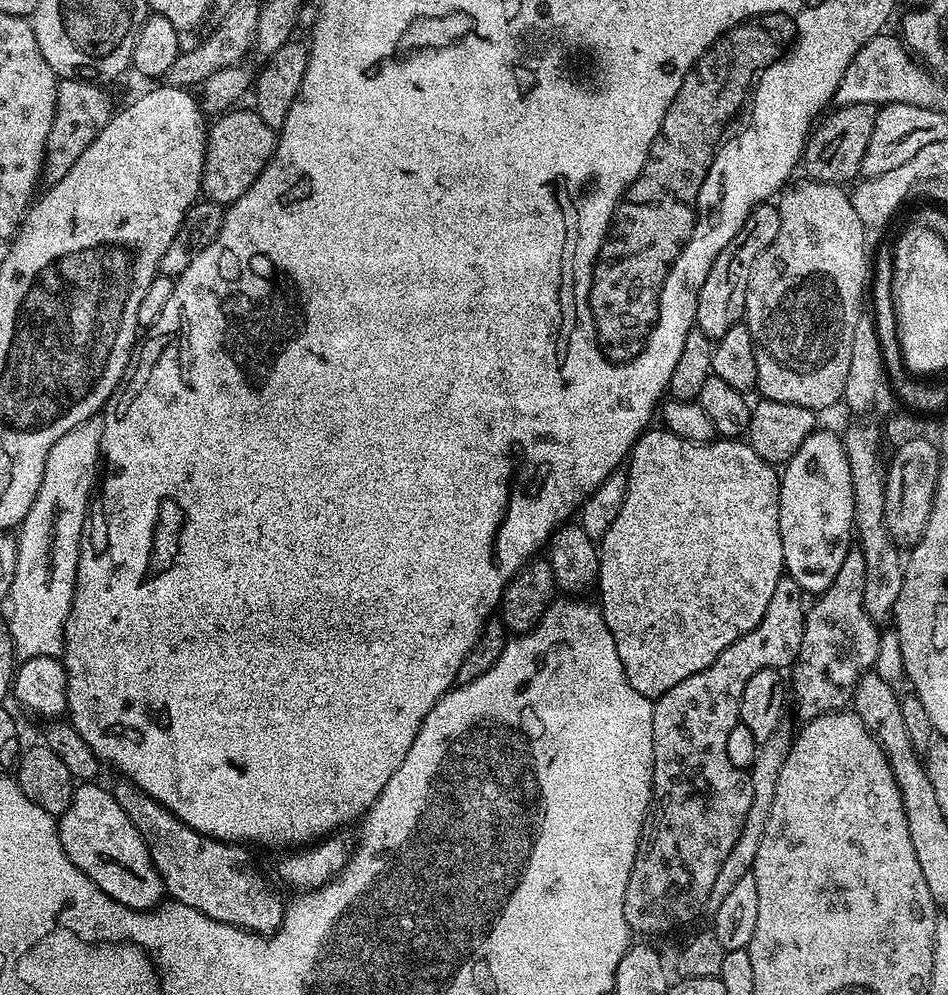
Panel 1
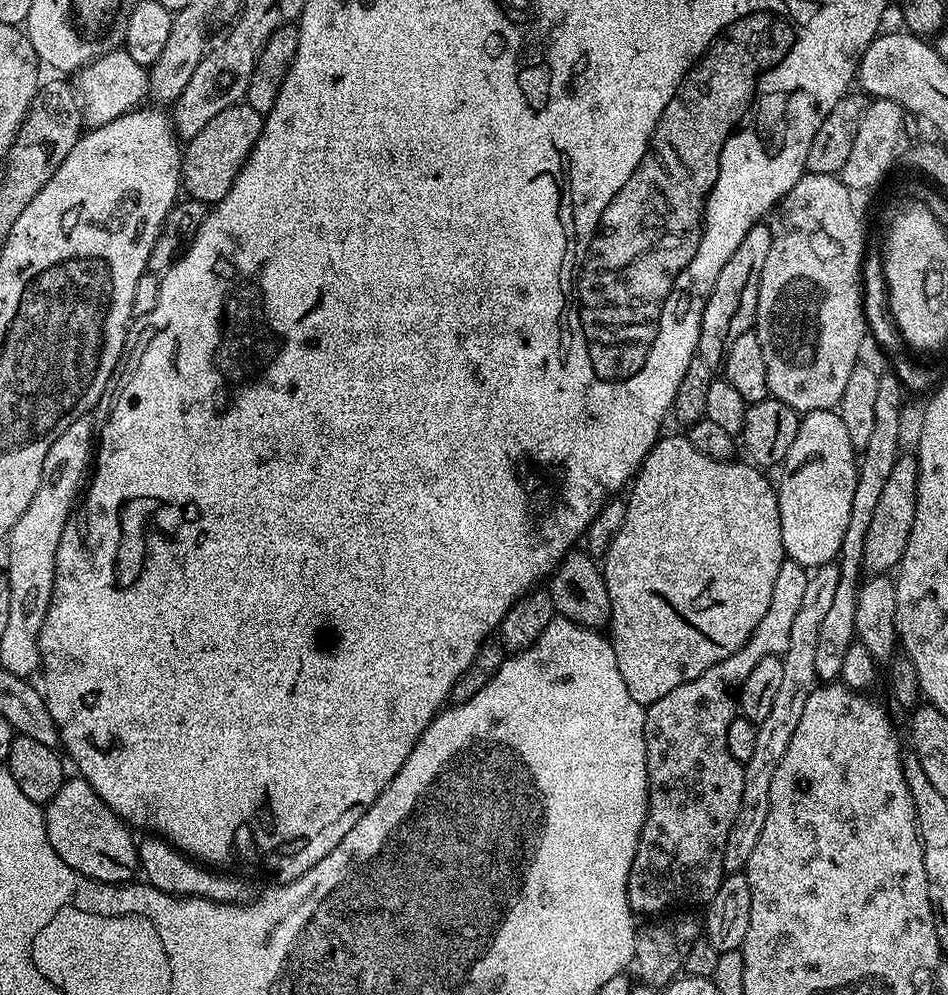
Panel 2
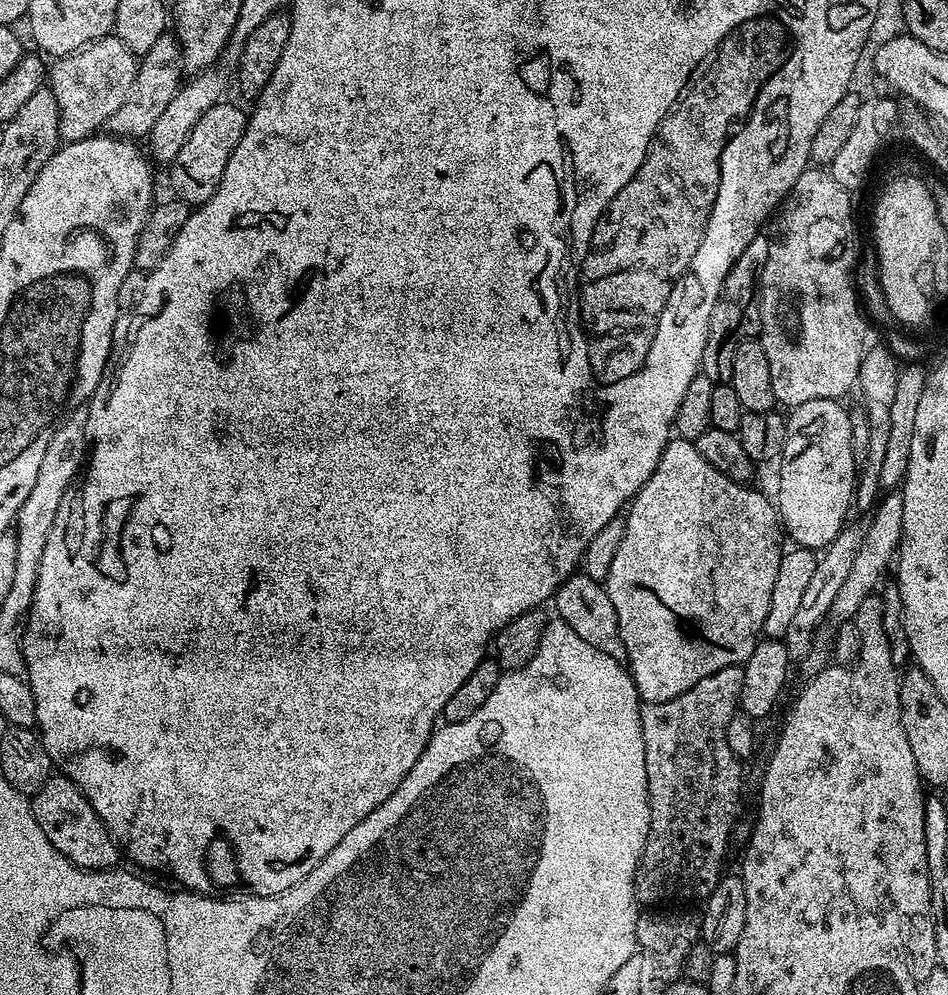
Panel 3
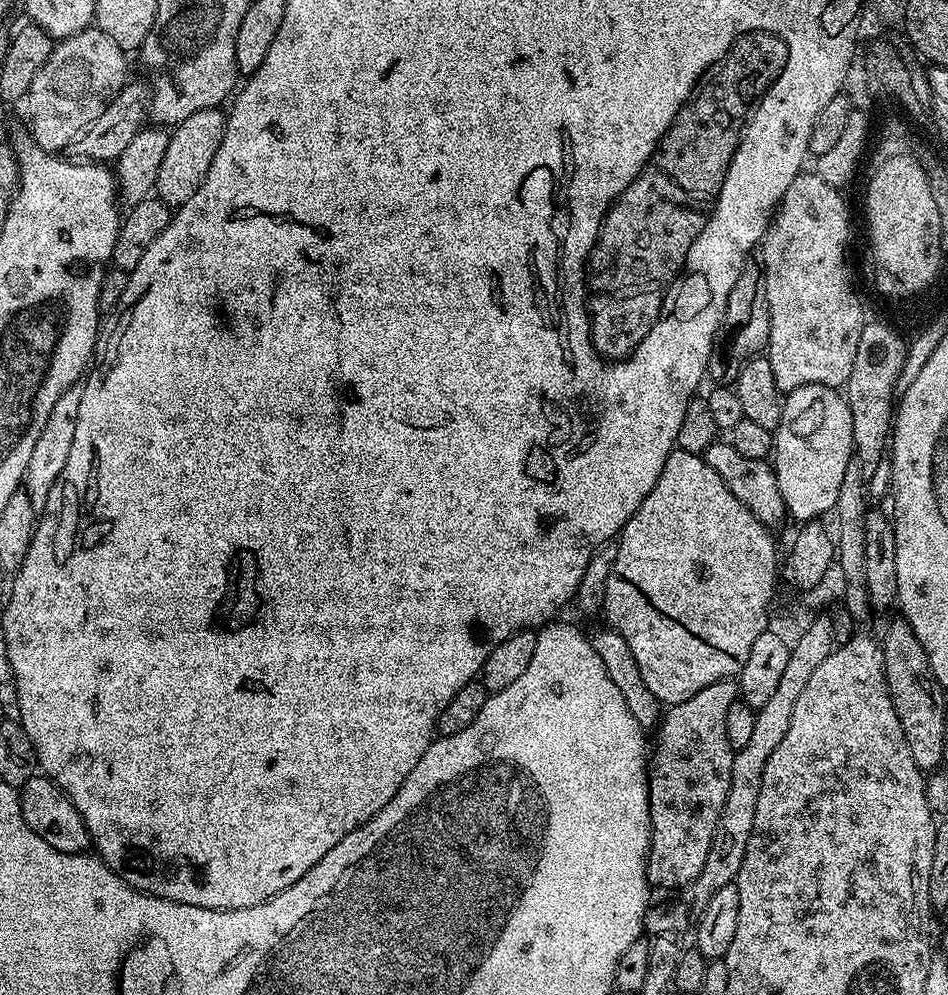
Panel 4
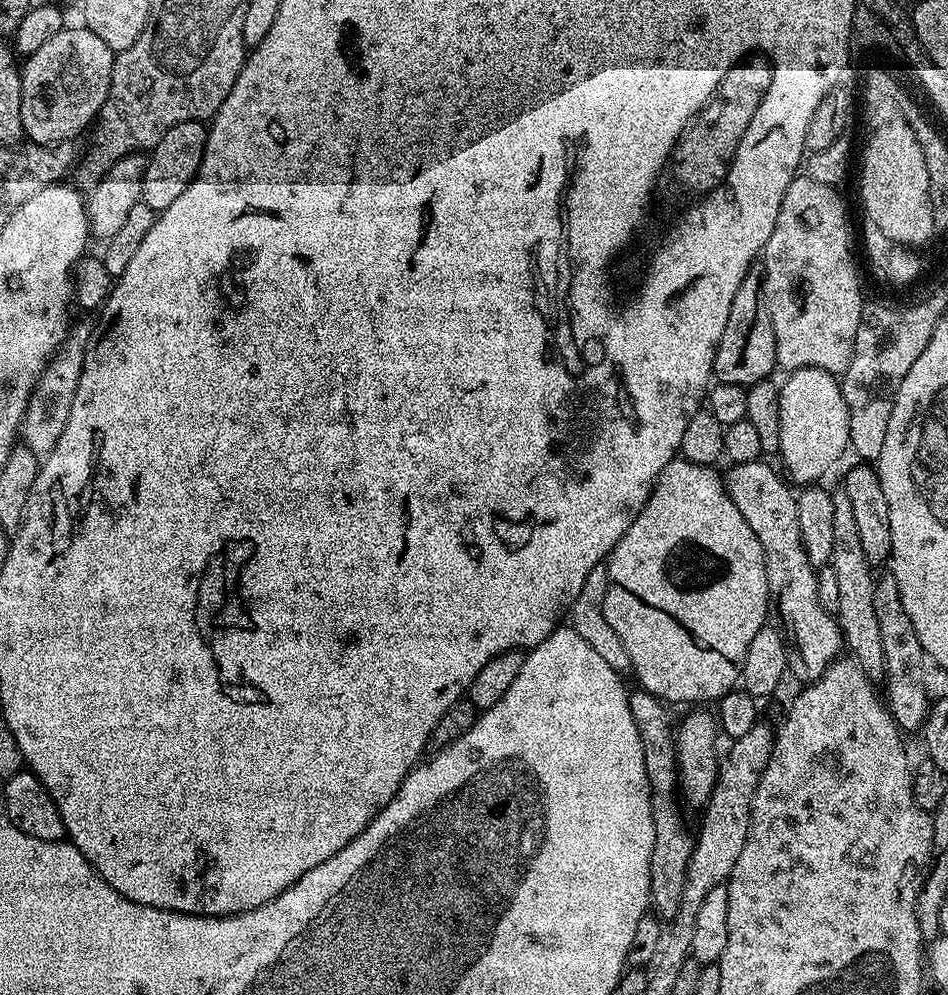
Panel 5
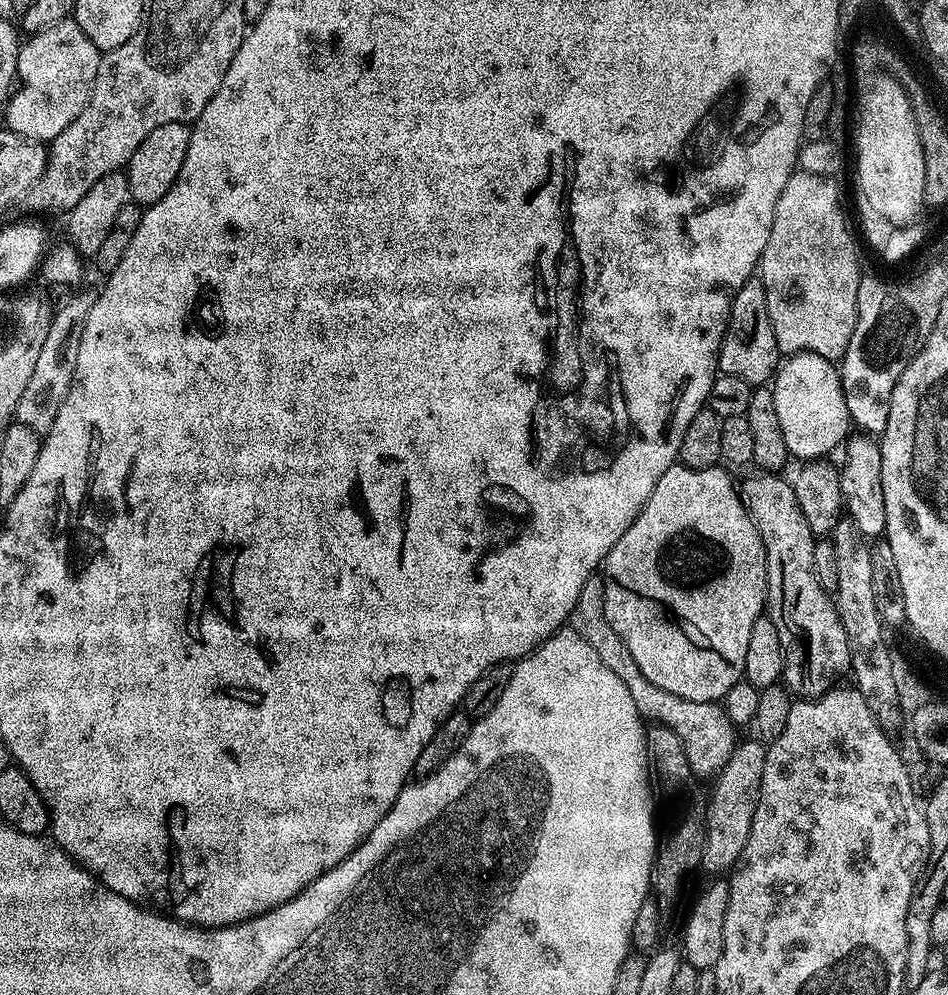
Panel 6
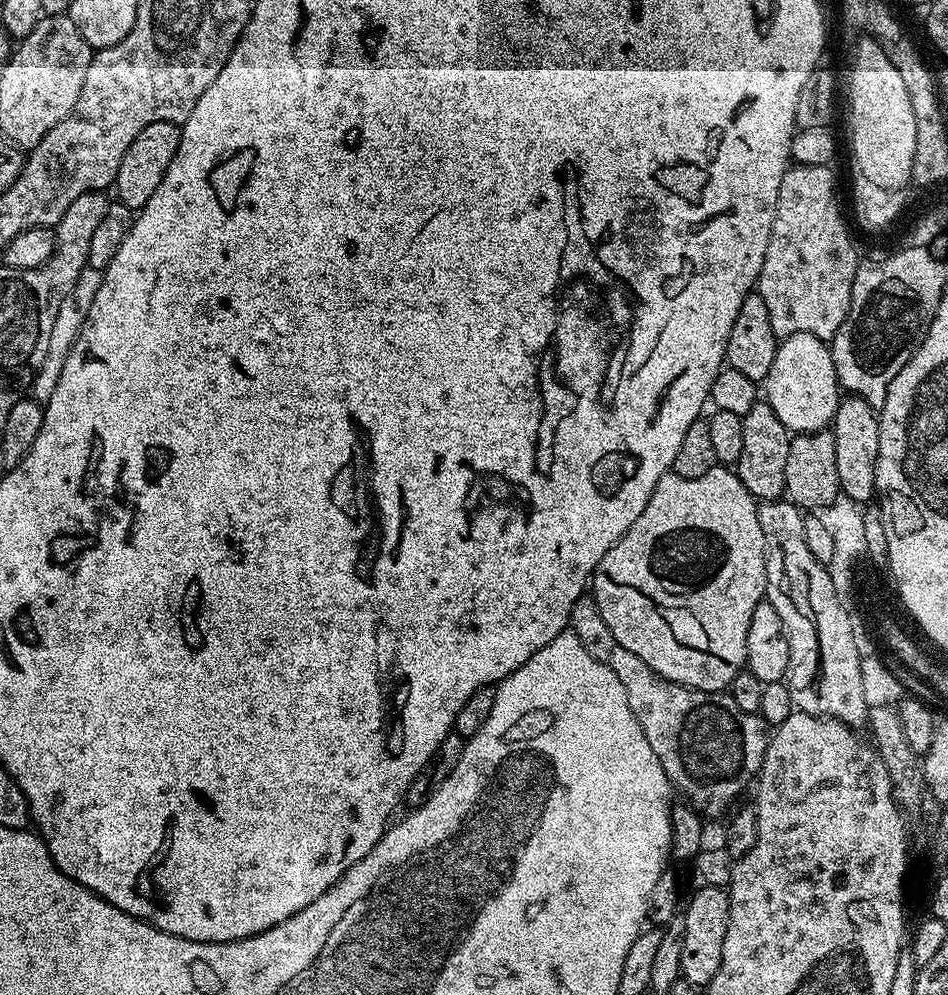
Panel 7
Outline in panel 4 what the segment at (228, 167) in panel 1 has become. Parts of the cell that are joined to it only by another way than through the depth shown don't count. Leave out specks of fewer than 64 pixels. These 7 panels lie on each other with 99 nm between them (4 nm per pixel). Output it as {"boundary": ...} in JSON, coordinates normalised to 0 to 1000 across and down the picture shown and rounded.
{"boundary":[[[232,109],[222,111],[209,111],[209,115],[200,115],[190,125],[180,130],[175,156],[171,159],[171,168],[167,171],[167,183],[164,196],[175,206],[189,207],[196,203],[213,187],[217,179],[217,173],[222,171],[222,165],[226,163],[226,157],[230,155],[230,147],[234,147],[234,137],[238,131],[238,117]]]}

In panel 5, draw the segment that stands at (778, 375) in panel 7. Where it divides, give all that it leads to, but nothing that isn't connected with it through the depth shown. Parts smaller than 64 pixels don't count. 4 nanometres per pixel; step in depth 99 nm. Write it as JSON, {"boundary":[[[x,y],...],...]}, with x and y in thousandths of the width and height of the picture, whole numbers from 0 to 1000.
{"boundary":[[[838,370],[830,375],[823,392],[823,449],[821,458],[827,461],[831,469],[830,477],[840,488],[852,488],[865,484],[869,477],[886,462],[886,457],[896,453],[895,437],[897,420],[892,412],[892,400],[888,400],[886,382],[881,377],[866,370]]]}

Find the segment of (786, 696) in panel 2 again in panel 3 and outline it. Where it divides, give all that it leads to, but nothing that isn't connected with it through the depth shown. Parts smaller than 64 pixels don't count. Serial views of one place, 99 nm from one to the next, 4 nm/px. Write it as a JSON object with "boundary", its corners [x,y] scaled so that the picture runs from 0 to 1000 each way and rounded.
{"boundary":[[[891,526],[886,536],[876,545],[872,551],[868,552],[861,560],[859,577],[854,581],[850,597],[846,600],[846,605],[842,608],[842,613],[838,616],[838,622],[833,624],[833,633],[825,640],[827,647],[831,650],[831,658],[835,661],[847,661],[857,654],[857,648],[863,638],[863,632],[869,623],[872,622],[876,605],[880,605],[880,597],[884,597],[888,585],[897,578],[897,568],[901,566],[901,561],[905,553],[909,550],[909,545],[914,541],[915,526],[899,527]]]}

